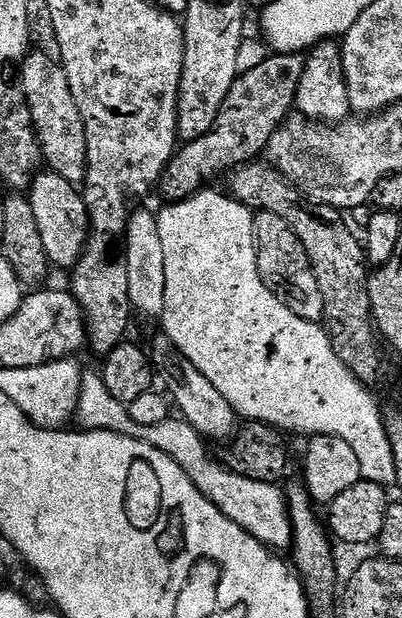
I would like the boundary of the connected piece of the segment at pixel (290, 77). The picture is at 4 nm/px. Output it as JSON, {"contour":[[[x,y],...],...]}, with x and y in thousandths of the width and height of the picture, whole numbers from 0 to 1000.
{"contour":[[[697,84],[672,87],[664,97],[632,104],[622,112],[604,115],[577,133],[577,146],[567,146],[567,159],[557,159],[557,172],[547,172],[547,184],[537,184],[532,207],[512,220],[455,231],[435,244],[430,256],[418,262],[398,293],[398,311],[423,327],[465,324],[473,317],[505,309],[515,303],[512,291],[542,285],[550,278],[570,280],[607,265],[639,261],[659,248],[662,236],[677,217],[701,202],[734,180],[731,160],[746,146],[746,126],[756,120],[764,92],[739,84]]]}

